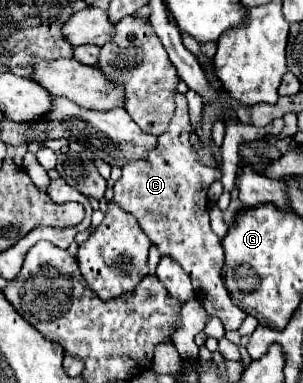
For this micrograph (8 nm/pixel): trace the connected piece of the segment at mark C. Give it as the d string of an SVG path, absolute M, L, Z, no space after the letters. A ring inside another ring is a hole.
M175 93L175 113L163 135L157 137L157 145L149 151L143 161L127 161L123 165L123 175L115 183L115 203L125 211L133 213L145 231L145 235L155 243L161 255L169 255L181 265L181 269L191 277L197 299L203 303L209 315L223 321L225 329L239 329L247 313L239 309L223 283L223 247L221 239L211 231L209 225L209 185L221 179L221 149L213 139L199 139L199 147L191 143L191 123L187 97ZM211 153L217 165L203 165L197 155Z

